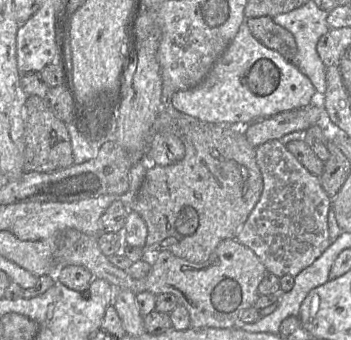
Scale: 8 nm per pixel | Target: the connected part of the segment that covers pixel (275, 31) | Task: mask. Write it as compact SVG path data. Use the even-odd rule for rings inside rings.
M271 17L249 18L245 22L261 44L296 65L297 44L288 30L275 24Z

